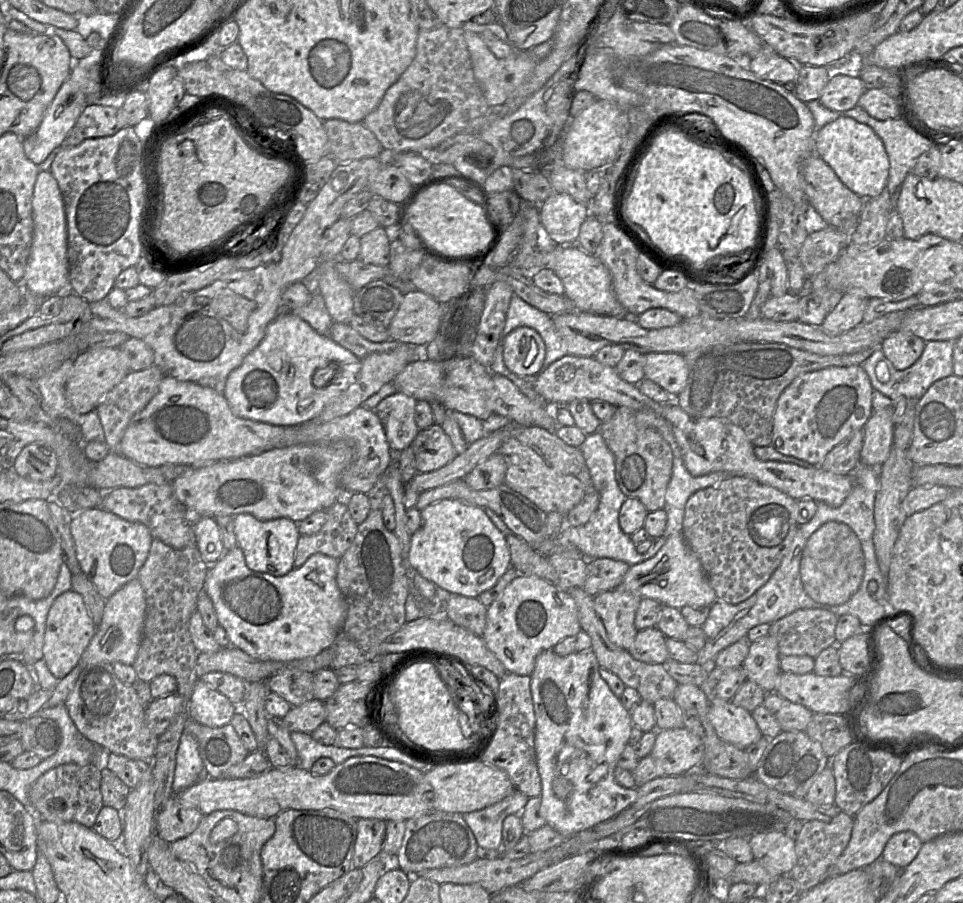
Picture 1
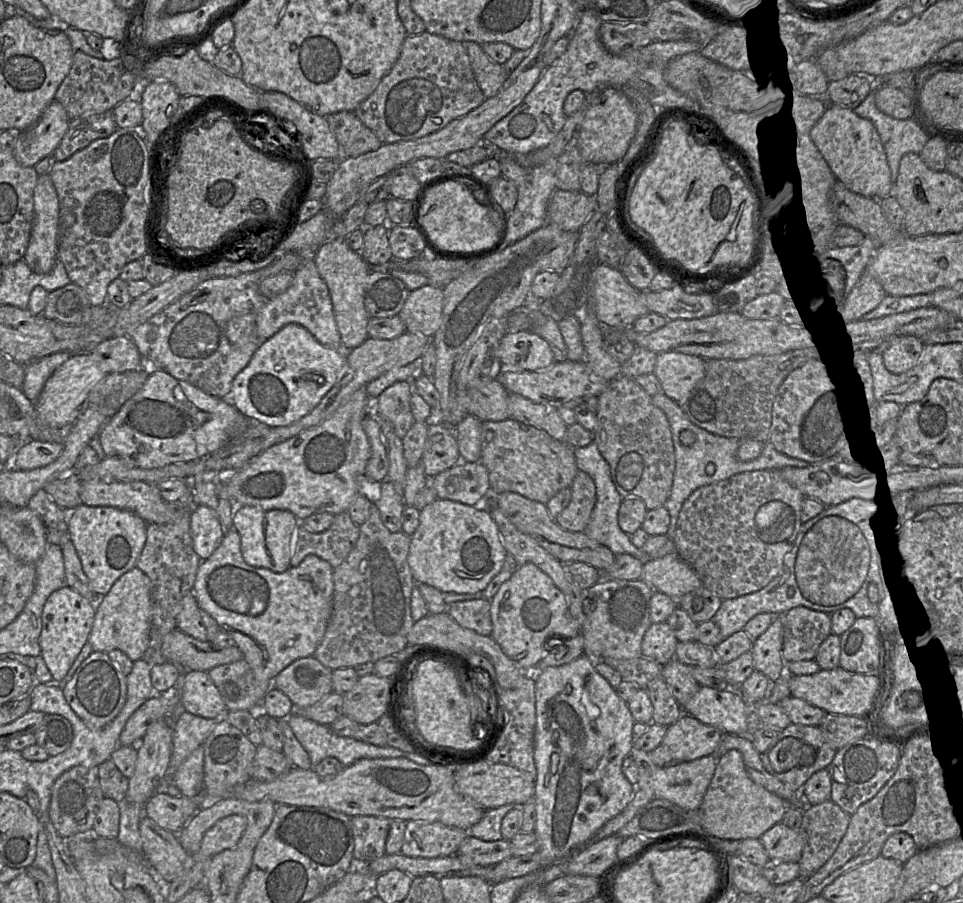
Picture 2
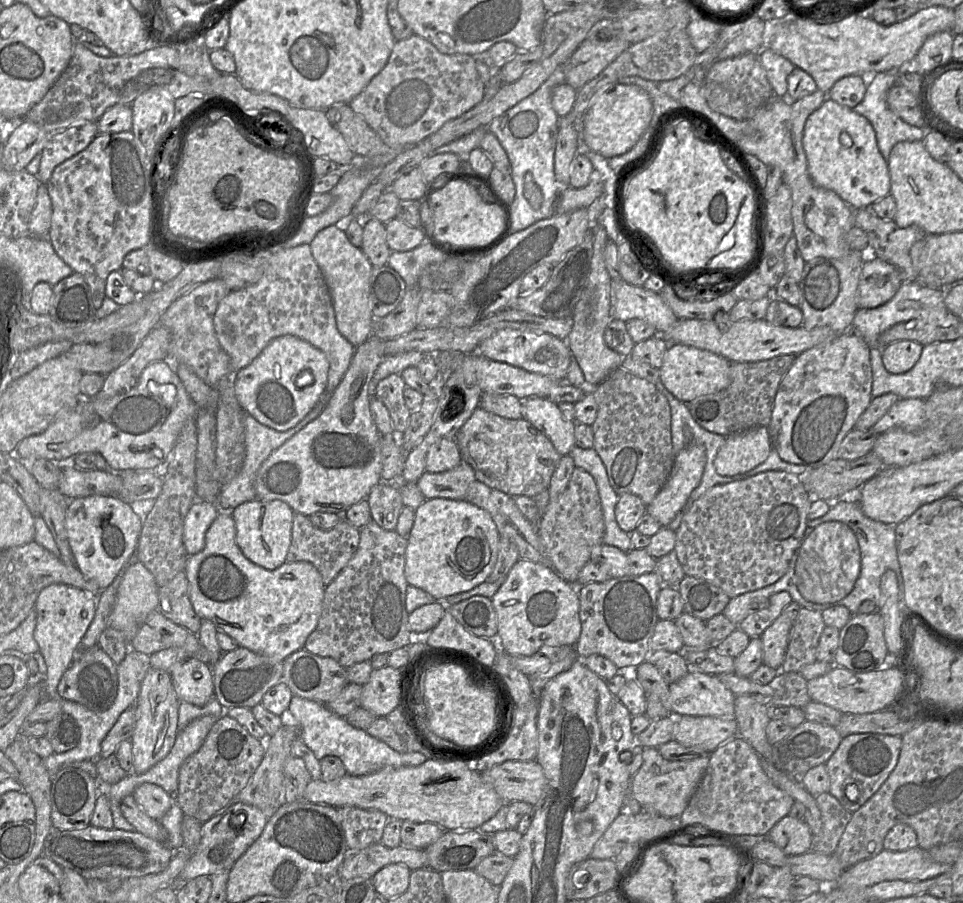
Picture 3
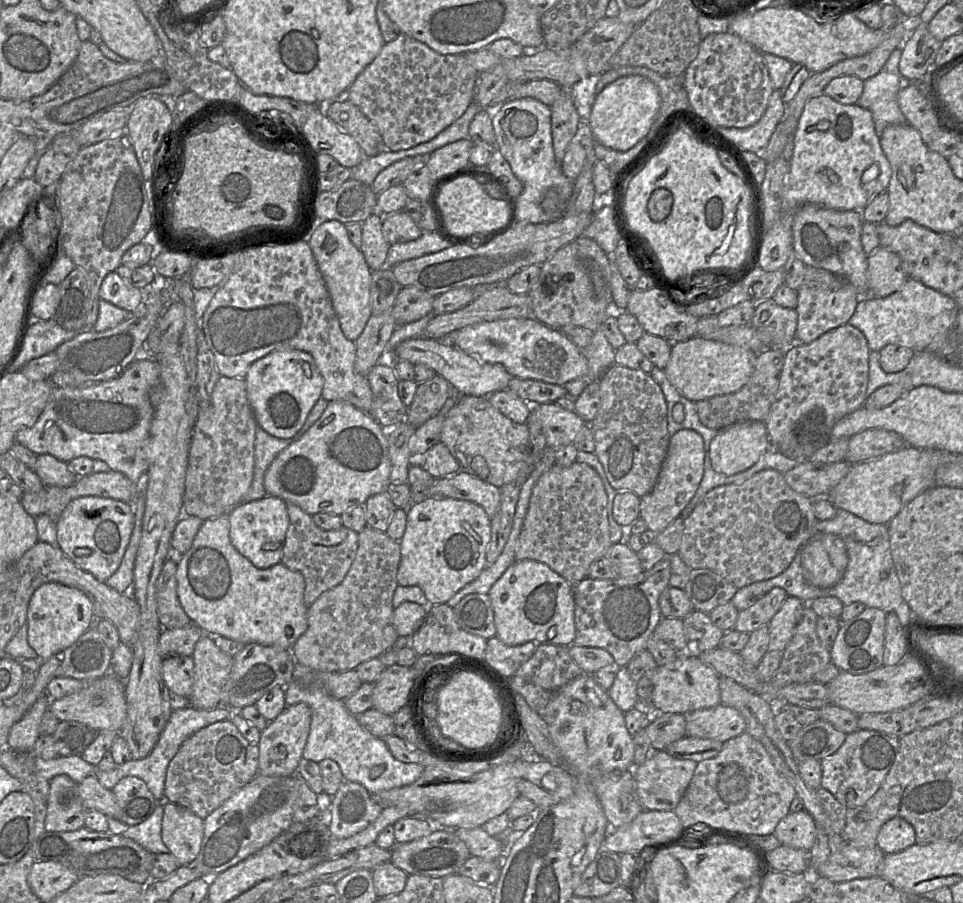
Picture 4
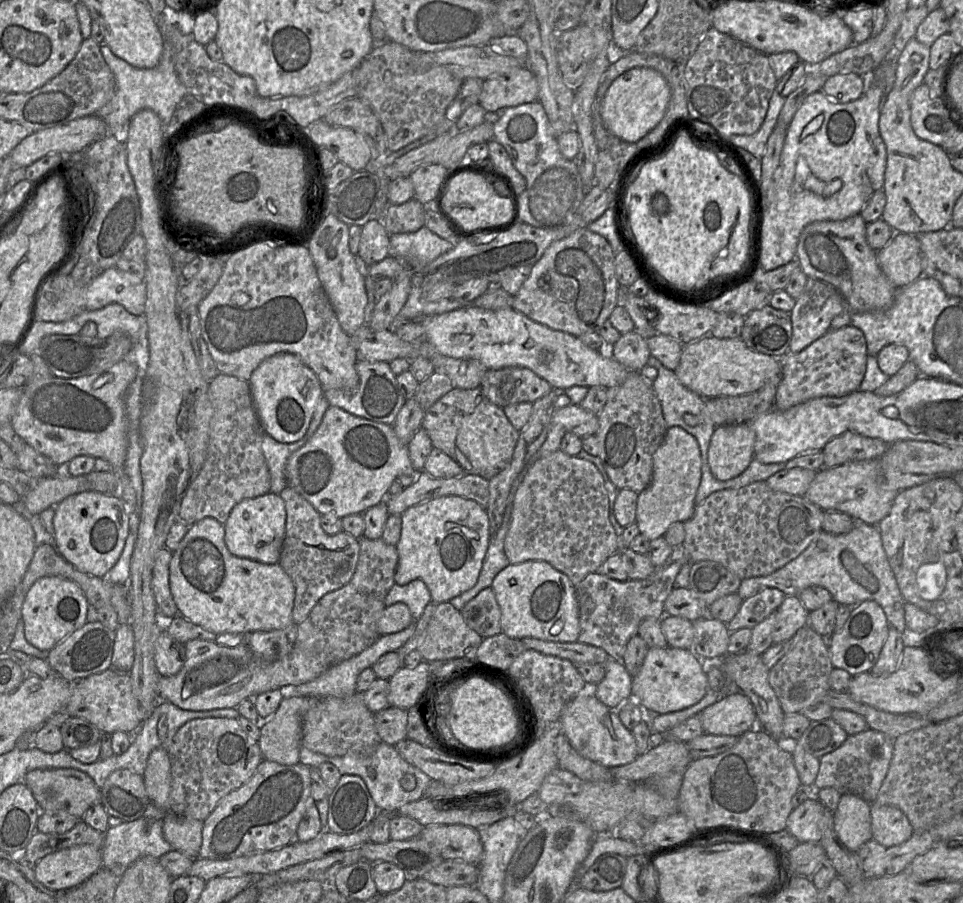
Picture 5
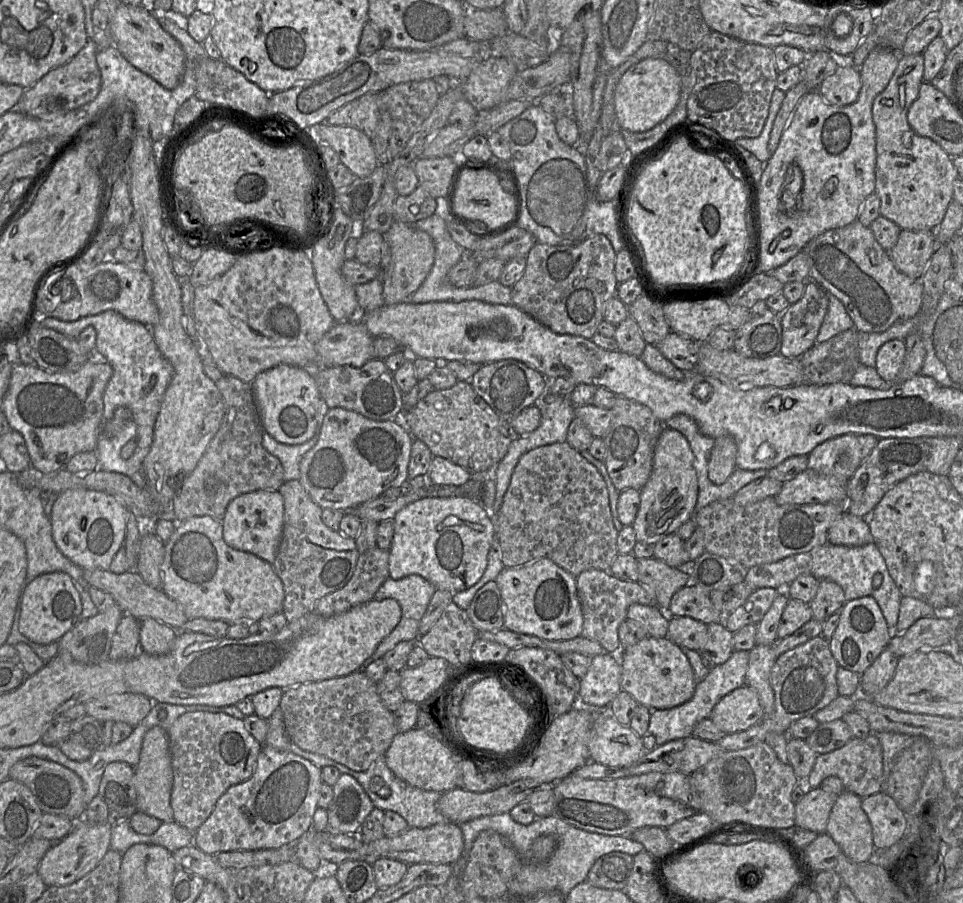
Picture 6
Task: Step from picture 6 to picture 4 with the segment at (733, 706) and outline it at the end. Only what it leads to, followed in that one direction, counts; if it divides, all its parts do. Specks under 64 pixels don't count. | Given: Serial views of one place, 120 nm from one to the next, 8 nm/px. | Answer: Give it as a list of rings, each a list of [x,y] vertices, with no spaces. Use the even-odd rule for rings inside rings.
[[[722,703],[693,710],[685,715],[686,735],[726,742],[746,731],[746,722],[738,710]]]

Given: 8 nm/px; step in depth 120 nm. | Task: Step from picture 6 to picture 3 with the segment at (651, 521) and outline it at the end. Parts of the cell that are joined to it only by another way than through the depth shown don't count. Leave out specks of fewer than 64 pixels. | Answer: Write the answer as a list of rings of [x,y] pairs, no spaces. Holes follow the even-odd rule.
[[[702,444],[687,445],[678,452],[669,478],[646,506],[646,513],[662,527],[667,527],[699,485],[705,464],[706,453]]]

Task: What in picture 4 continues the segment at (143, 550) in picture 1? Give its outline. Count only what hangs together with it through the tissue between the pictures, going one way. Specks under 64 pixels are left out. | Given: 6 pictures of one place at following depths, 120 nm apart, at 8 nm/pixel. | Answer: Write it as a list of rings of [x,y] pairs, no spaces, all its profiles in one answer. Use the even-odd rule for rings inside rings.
[[[97,496],[78,497],[56,519],[57,546],[79,568],[106,581],[121,562],[133,526],[133,503]]]

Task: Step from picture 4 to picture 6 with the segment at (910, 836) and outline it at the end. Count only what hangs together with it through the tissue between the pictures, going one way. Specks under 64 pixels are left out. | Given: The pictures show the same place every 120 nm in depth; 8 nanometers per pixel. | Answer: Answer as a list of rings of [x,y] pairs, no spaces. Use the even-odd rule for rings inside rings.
[[[884,791],[862,798],[861,807],[870,821],[875,849],[888,848],[904,836],[908,818]]]

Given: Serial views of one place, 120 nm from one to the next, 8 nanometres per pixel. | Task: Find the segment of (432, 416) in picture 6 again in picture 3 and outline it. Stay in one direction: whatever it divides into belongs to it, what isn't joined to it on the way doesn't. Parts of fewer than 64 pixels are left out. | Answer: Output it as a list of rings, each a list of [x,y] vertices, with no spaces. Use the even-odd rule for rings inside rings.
[[[479,406],[457,431],[454,440],[462,463],[472,467],[476,480],[512,497],[535,498],[548,489],[561,458],[547,436],[526,419],[504,418]]]

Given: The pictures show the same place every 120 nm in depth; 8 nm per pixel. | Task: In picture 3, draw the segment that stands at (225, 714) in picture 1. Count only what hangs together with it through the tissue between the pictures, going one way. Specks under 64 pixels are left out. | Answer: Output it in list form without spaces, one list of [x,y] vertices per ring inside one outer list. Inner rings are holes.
[[[193,658],[176,664],[169,673],[180,702],[203,706],[214,698],[212,667]]]

